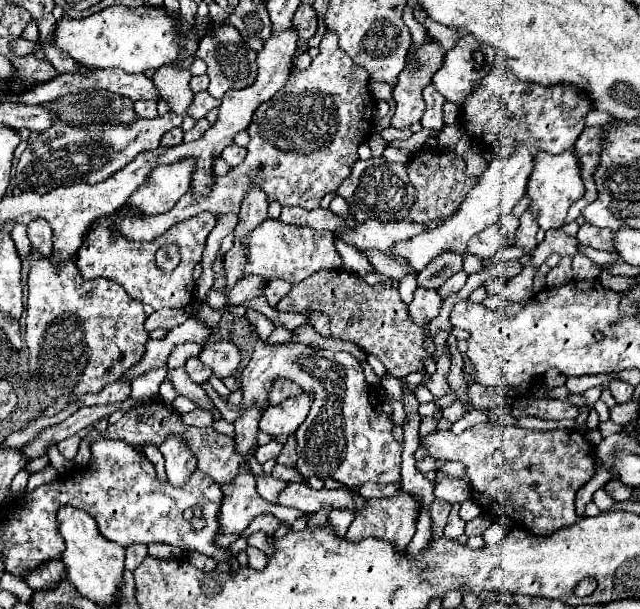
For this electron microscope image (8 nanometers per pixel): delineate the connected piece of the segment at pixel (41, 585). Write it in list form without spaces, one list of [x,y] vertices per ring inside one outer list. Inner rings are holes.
[[[48,561],[44,565],[40,565],[38,569],[34,569],[24,581],[34,589],[34,591],[50,591],[52,587],[56,587],[56,583],[60,583],[60,579],[64,579],[64,563],[62,561]]]

